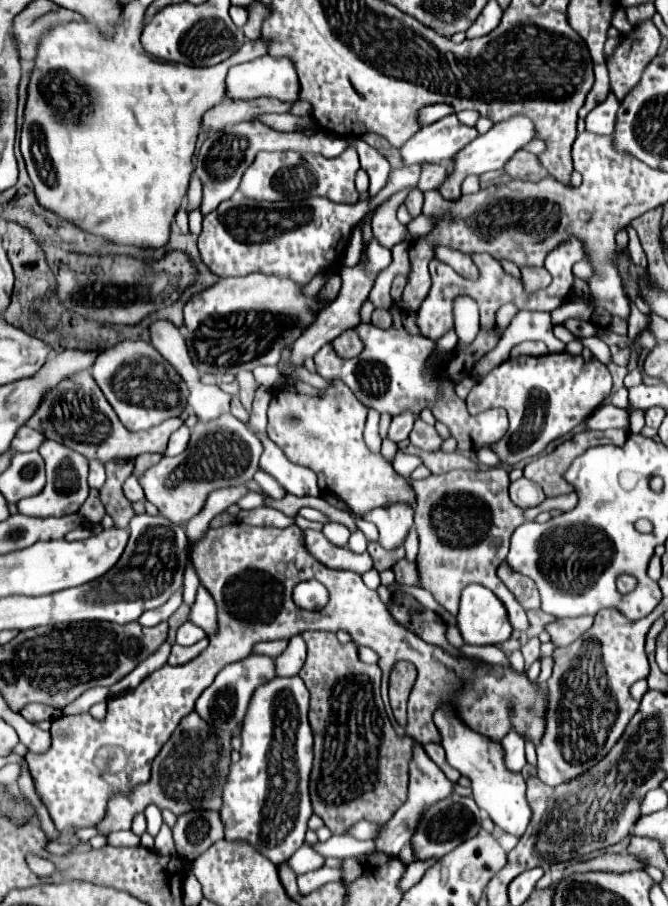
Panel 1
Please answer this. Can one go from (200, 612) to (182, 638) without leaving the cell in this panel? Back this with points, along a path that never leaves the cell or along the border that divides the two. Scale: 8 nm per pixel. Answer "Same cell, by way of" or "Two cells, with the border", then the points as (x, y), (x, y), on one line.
Two cells, with the border (188, 620), (195, 623), (195, 625), (201, 627), (201, 629), (203, 629), (203, 631), (205, 631), (205, 633), (208, 636)

